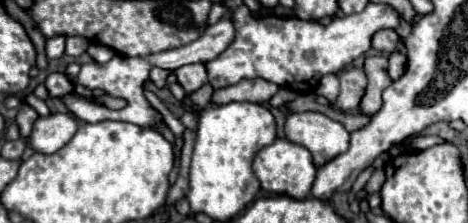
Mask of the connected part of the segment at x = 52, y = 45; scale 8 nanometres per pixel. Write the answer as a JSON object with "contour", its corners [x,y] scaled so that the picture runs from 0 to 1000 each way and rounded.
{"contour":[[[111,166],[98,184],[98,247],[103,265],[124,265],[137,247],[139,166]]]}

